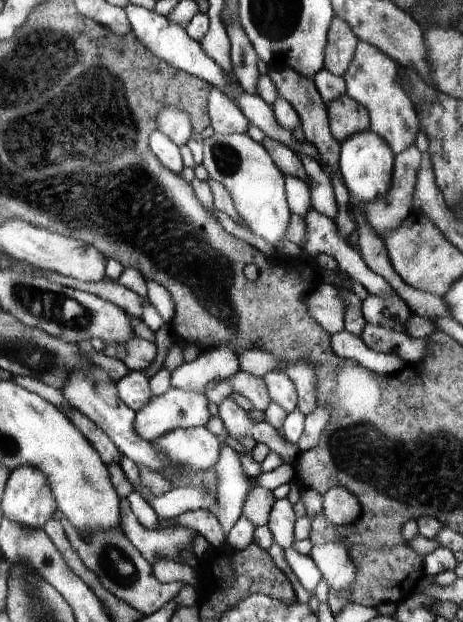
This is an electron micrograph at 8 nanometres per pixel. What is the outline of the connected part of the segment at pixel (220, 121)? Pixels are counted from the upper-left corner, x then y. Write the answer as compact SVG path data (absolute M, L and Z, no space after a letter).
M218 88L209 94L209 111L212 129L220 134L244 134L249 121L234 102Z

